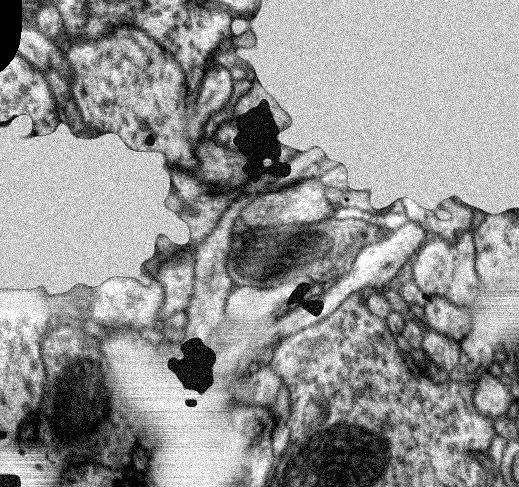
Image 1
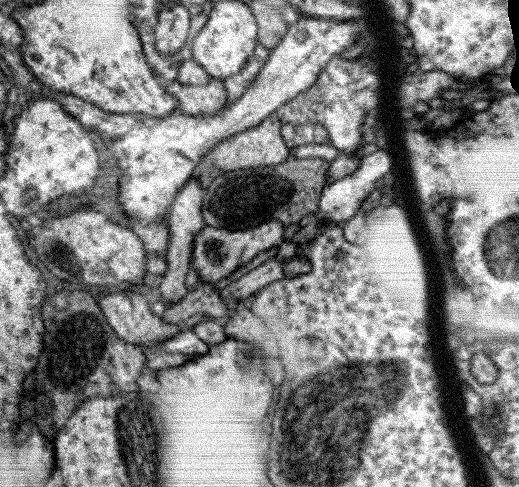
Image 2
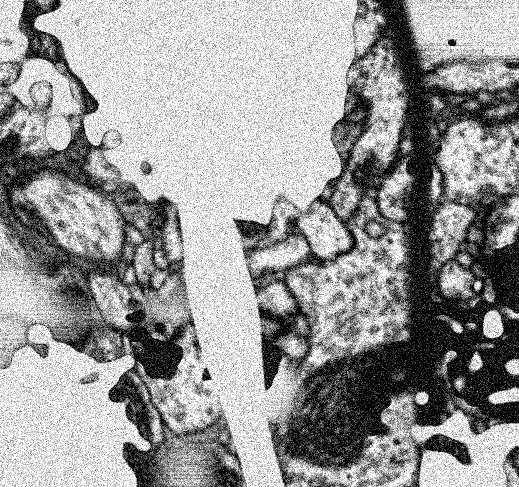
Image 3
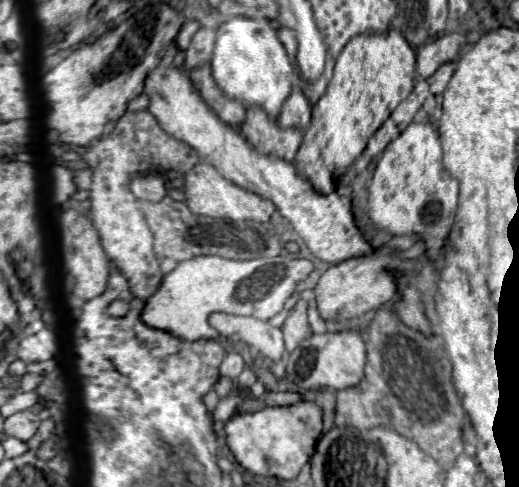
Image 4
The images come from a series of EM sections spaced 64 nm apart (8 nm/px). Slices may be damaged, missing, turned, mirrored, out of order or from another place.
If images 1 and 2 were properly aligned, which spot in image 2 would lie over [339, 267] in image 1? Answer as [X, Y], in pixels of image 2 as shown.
[302, 211]

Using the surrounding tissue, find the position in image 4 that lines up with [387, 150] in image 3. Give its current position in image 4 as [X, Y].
[106, 220]

